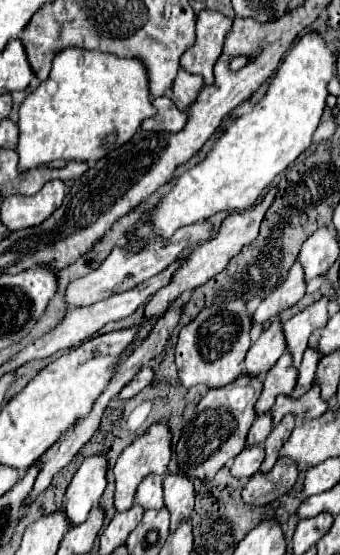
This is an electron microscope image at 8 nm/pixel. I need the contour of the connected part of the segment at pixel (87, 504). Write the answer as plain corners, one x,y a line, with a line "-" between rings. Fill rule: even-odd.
104,456
86,458
66,490
66,506
62,512
66,514
70,526
78,526
80,522
84,522
84,518
88,518
94,504
98,504
104,488
106,458

